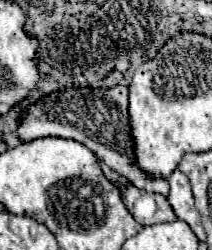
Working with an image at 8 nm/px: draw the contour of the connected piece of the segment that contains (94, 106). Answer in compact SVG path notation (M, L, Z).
M114 85L114 87L68 87L62 91L54 91L50 95L40 97L34 105L30 105L16 129L20 141L32 141L38 137L64 137L74 139L94 151L110 169L118 171L126 177L126 181L144 191L158 191L166 195L168 181L154 179L138 167L134 155L134 139L130 135L130 115L128 115L128 87Z

